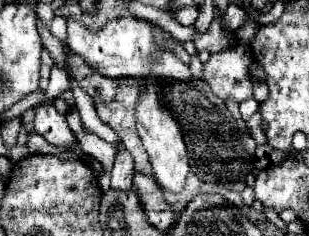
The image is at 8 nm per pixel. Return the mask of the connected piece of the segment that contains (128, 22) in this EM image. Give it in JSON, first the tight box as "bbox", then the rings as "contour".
{"bbox":[67,17,193,81],"contour":[[[123,17],[109,21],[99,33],[85,29],[83,25],[69,21],[67,23],[69,33],[69,47],[75,55],[83,57],[95,71],[99,71],[105,77],[121,79],[121,77],[167,77],[175,81],[191,81],[193,75],[185,63],[179,61],[179,57],[171,51],[159,51],[149,21]]]}

